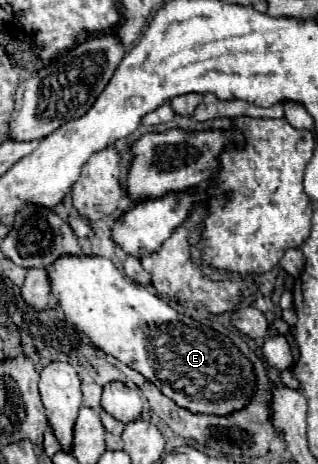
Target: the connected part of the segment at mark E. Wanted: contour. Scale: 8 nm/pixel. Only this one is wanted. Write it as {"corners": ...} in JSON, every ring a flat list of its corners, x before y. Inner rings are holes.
{"corners":[[60,257,48,269,52,293,56,295,68,321,90,337,90,341,102,349,106,355,116,357,126,363,150,383,154,383,166,397,170,397,178,407,196,411,200,415,232,415,252,403,256,373,252,361,222,333,200,325,188,315,172,309,160,295,152,295,144,285,128,281,116,265,106,257]]}

